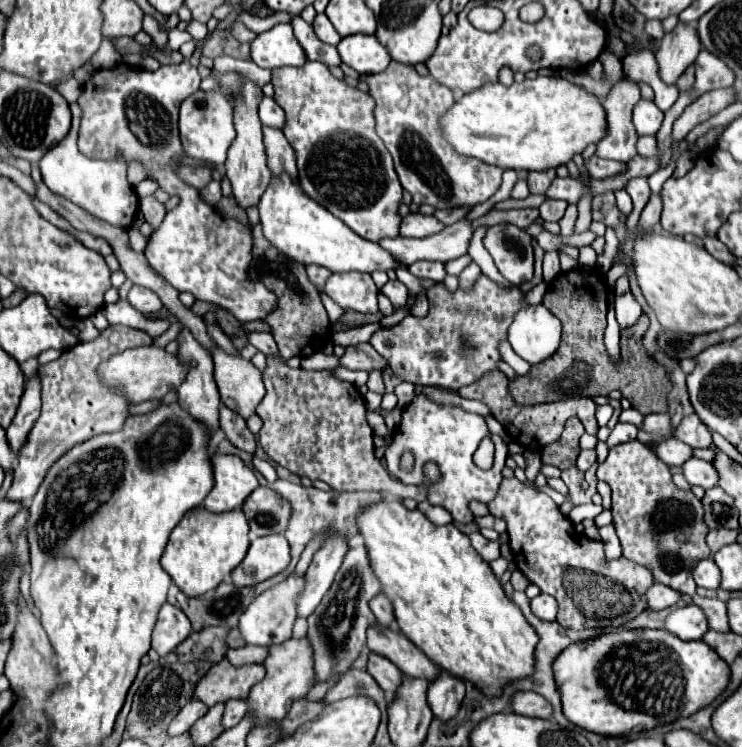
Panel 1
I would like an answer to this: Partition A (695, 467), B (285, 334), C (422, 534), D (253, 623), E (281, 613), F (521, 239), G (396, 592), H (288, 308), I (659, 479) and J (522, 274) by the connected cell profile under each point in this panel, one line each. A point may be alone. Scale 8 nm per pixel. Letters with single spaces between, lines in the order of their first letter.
A
B H
C G
D E
F J
I

